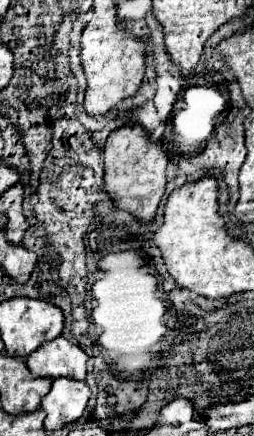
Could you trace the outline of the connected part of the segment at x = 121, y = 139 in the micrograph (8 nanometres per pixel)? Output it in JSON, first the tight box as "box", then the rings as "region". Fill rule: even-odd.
{"box":[103,124,169,224],"region":[[[125,124],[113,130],[103,148],[105,154],[105,188],[103,192],[111,196],[113,206],[117,210],[129,212],[141,224],[151,224],[155,218],[155,210],[165,192],[165,170],[169,164],[169,156],[159,142],[151,142],[145,130],[137,124]]]}

